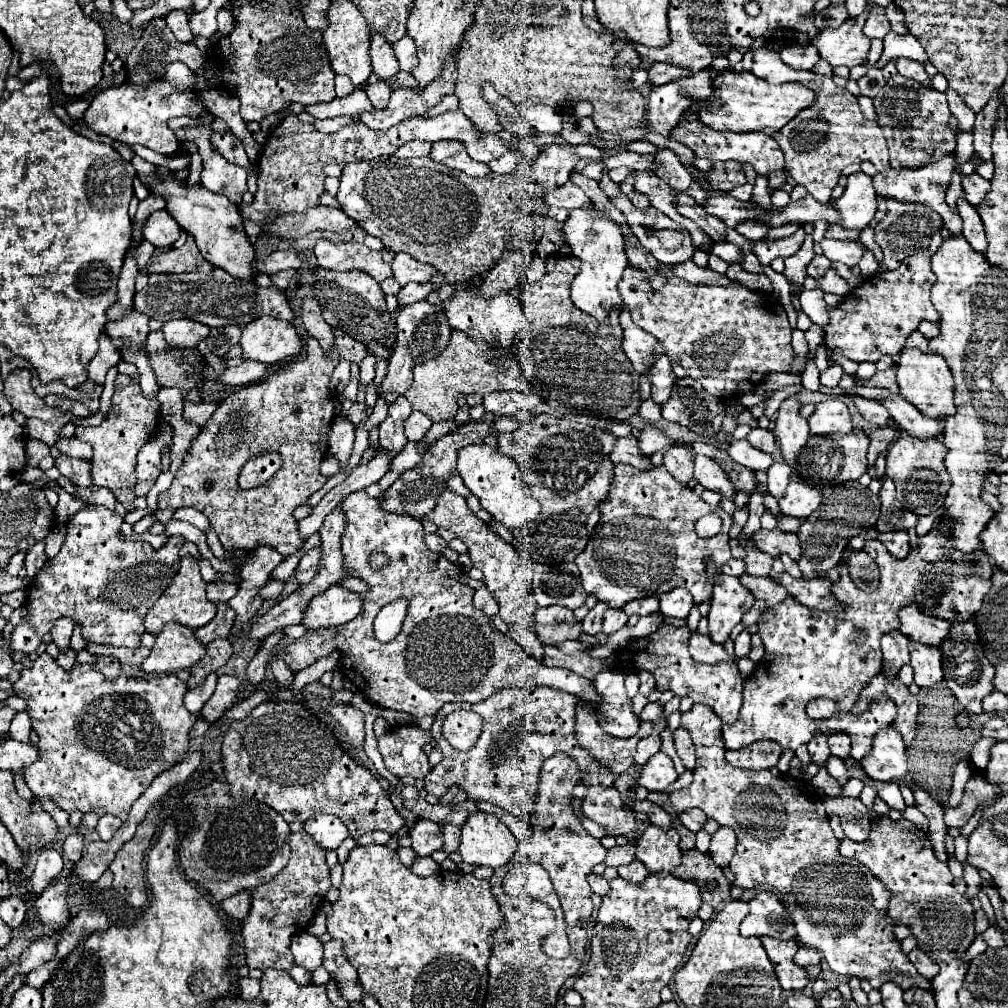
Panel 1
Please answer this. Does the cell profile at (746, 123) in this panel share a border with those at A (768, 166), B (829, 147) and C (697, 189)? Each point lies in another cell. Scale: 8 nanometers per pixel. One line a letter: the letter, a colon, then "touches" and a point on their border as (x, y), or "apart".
A: touches (731, 131)
B: touches (784, 82)
C: apart

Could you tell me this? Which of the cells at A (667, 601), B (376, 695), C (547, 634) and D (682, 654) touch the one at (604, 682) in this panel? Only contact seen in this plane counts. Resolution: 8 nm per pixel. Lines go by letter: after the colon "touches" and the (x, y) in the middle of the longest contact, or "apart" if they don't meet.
A: apart
B: touches (596, 691)
C: apart
D: touches (609, 669)

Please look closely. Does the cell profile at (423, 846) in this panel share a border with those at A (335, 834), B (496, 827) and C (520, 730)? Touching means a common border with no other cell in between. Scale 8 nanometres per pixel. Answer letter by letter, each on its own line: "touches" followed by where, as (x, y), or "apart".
A: apart
B: apart
C: apart

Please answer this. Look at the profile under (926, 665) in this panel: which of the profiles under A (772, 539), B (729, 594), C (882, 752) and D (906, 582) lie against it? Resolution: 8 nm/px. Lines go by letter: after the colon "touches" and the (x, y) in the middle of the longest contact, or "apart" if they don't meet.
A: apart
B: apart
C: apart
D: apart

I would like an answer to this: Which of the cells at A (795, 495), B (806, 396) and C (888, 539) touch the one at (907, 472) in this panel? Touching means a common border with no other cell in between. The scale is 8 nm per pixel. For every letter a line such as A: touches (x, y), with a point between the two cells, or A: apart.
A: apart
B: apart
C: apart

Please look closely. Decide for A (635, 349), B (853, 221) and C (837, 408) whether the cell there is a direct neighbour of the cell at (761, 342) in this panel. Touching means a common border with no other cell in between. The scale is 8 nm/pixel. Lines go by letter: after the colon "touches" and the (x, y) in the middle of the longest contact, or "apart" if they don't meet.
A: touches (637, 325)
B: apart
C: apart

